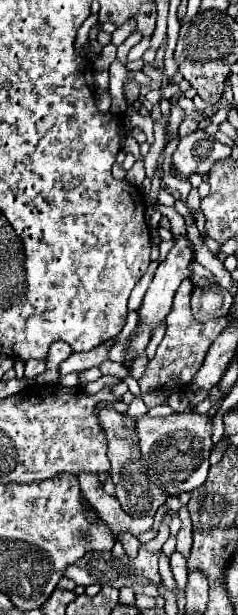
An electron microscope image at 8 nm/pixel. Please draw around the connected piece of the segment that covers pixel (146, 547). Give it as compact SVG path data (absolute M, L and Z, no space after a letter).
M160 523L158 535L148 541L142 543L138 549L138 555L134 559L130 559L128 555L124 557L114 557L112 553L86 553L86 557L78 559L74 565L70 565L70 569L66 569L66 577L74 579L76 585L114 585L114 589L122 589L122 587L130 587L136 595L150 595L160 599L158 593L158 585L160 585L160 573L158 573L158 557L162 553L162 545L168 539L170 531L166 523Z

